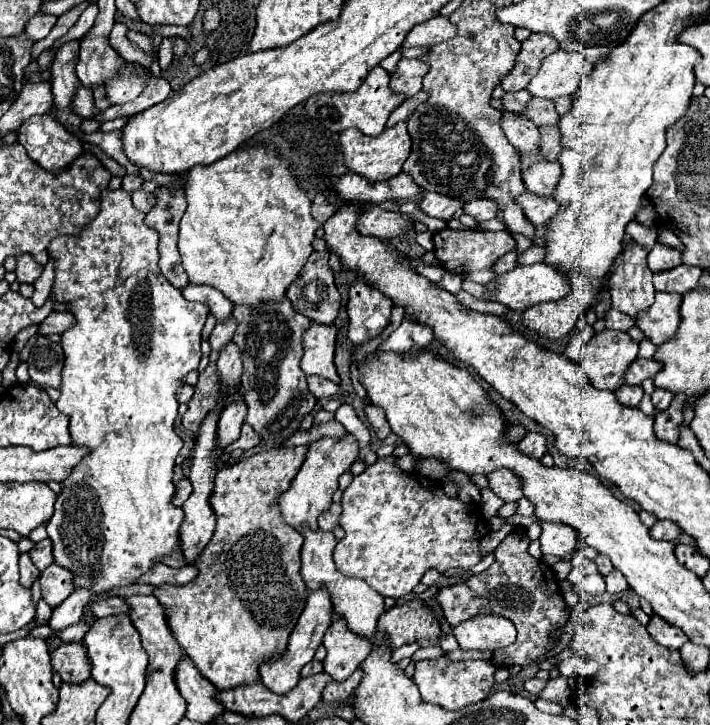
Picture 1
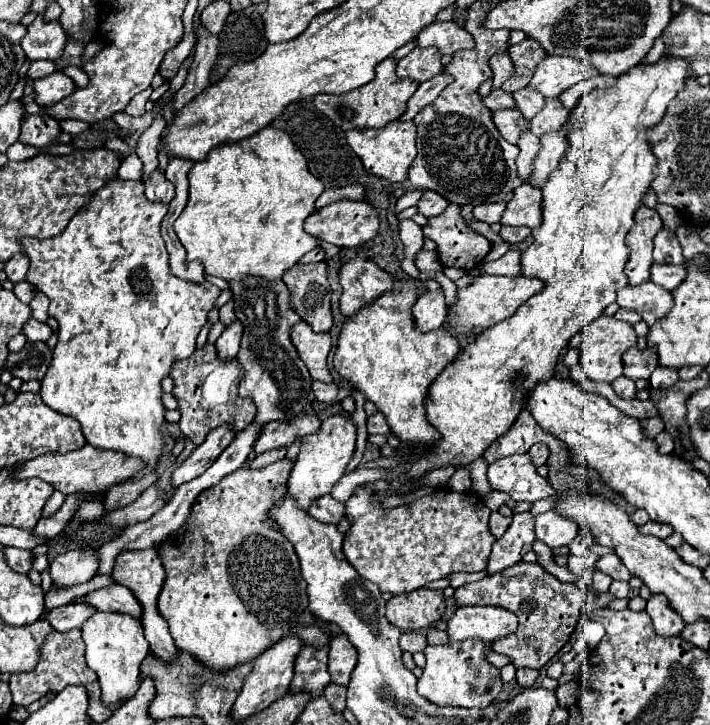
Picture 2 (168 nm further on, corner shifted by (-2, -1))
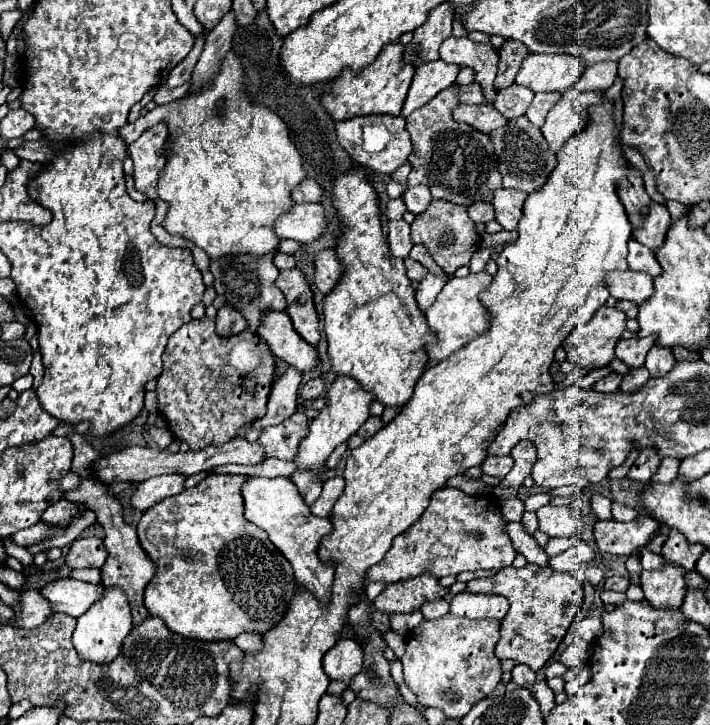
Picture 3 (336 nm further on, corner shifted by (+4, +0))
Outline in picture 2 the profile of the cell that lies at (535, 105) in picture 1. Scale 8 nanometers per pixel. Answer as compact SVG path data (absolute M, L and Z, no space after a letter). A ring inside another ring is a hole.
M529 87L515 91L513 101L515 101L515 109L519 109L525 119L533 119L537 115L537 111L543 109L543 103L545 103L543 95L539 95L537 91L533 91Z

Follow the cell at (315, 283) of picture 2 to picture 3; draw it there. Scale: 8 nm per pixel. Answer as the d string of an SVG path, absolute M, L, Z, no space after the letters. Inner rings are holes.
M301 268L281 270L275 284L285 294L287 312L293 320L295 330L309 344L317 346L317 342L319 342L319 314L313 304L311 284L307 282L303 270Z

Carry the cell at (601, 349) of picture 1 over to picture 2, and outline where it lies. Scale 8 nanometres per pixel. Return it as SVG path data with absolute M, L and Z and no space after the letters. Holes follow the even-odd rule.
M601 315L599 319L595 319L593 323L589 323L585 327L585 337L583 337L583 343L579 345L579 363L583 365L585 373L593 381L611 383L613 379L617 379L617 377L623 375L621 355L629 347L635 347L635 345L637 345L637 333L635 333L633 325L629 325L625 321L617 321L615 317Z

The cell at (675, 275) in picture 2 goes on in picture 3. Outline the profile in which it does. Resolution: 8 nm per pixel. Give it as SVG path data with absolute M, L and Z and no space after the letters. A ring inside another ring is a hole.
M637 240L629 242L627 264L629 264L629 270L645 272L651 278L657 278L657 274L661 274L661 266L659 266L655 254L651 250L647 250L647 246L641 246Z

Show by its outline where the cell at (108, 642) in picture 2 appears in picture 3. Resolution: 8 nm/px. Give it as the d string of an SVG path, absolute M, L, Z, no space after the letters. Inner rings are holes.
M105 588L105 596L97 604L93 604L83 616L77 618L77 626L73 632L73 646L81 658L105 666L113 662L117 654L121 654L121 646L123 640L129 636L129 630L133 630L133 624L131 624L131 610L125 594L119 588L117 590Z

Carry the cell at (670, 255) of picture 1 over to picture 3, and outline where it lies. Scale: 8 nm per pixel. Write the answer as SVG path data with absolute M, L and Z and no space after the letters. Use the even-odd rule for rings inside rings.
M651 202L651 210L647 214L649 218L645 220L645 226L641 230L635 230L633 238L637 242L641 242L643 246L647 246L649 250L657 252L657 248L663 246L663 240L665 240L665 234L671 226L671 214L665 206L661 204L655 204Z

